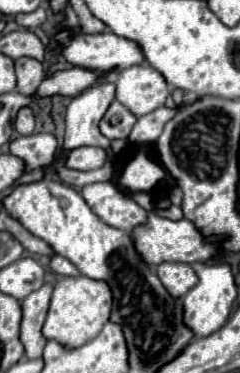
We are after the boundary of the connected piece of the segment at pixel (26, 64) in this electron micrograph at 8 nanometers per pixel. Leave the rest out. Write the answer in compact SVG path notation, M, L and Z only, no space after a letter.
M20 57L16 59L16 77L18 77L16 89L22 95L36 95L38 85L44 79L44 69L40 61L30 59L30 57Z

